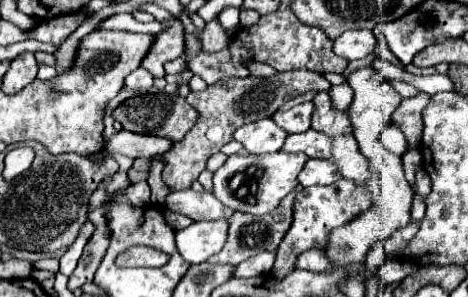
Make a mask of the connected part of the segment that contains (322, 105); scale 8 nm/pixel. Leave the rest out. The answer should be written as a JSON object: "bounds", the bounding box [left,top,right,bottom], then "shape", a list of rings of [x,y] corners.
{"bounds":[310,92,352,137],"shape":[[[328,92],[316,94],[314,100],[312,100],[312,104],[314,104],[314,112],[310,116],[310,128],[323,132],[331,137],[352,132],[348,114],[346,112],[338,112],[338,110],[334,110],[330,106]]]}

